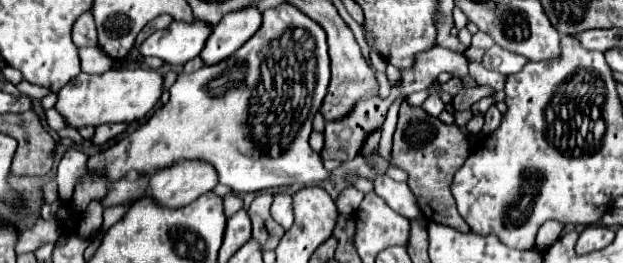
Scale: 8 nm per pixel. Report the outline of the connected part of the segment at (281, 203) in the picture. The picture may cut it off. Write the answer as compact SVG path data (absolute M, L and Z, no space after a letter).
M278 193L278 195L274 195L272 217L284 229L292 227L292 223L294 223L294 207L292 207L292 195L290 193Z

